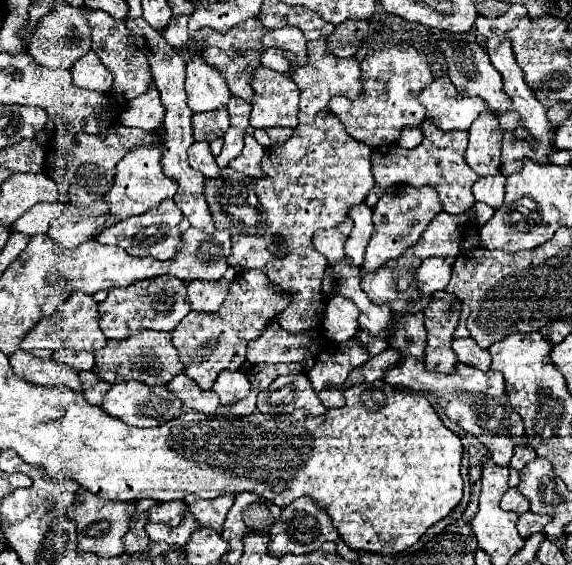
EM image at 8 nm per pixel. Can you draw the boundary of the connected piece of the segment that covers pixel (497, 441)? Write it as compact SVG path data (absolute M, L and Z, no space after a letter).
M402 358L392 370L386 370L384 382L414 390L428 398L432 404L440 406L452 422L456 422L462 430L474 434L490 450L494 464L500 468L508 468L514 446L524 440L522 418L512 410L508 402L504 378L500 372L482 372L466 364L456 364L456 370L452 374L440 374L436 370L426 370L424 362L418 358Z

